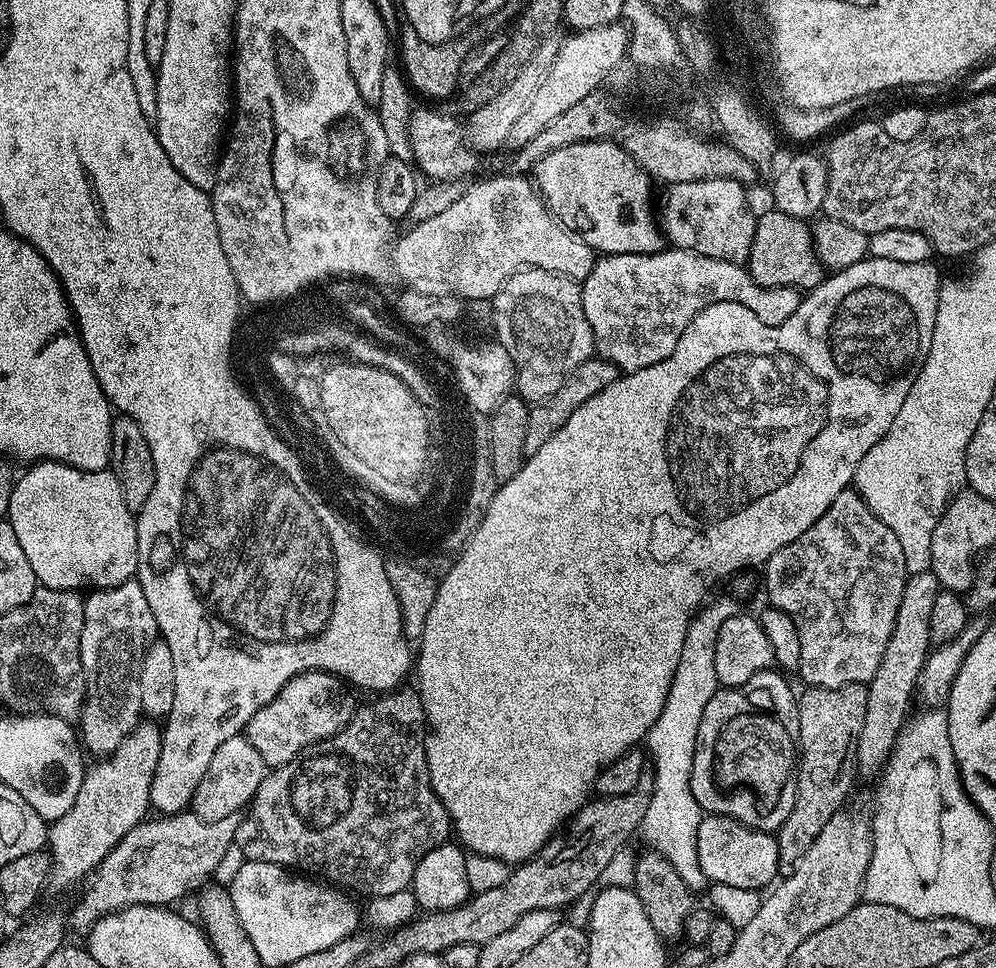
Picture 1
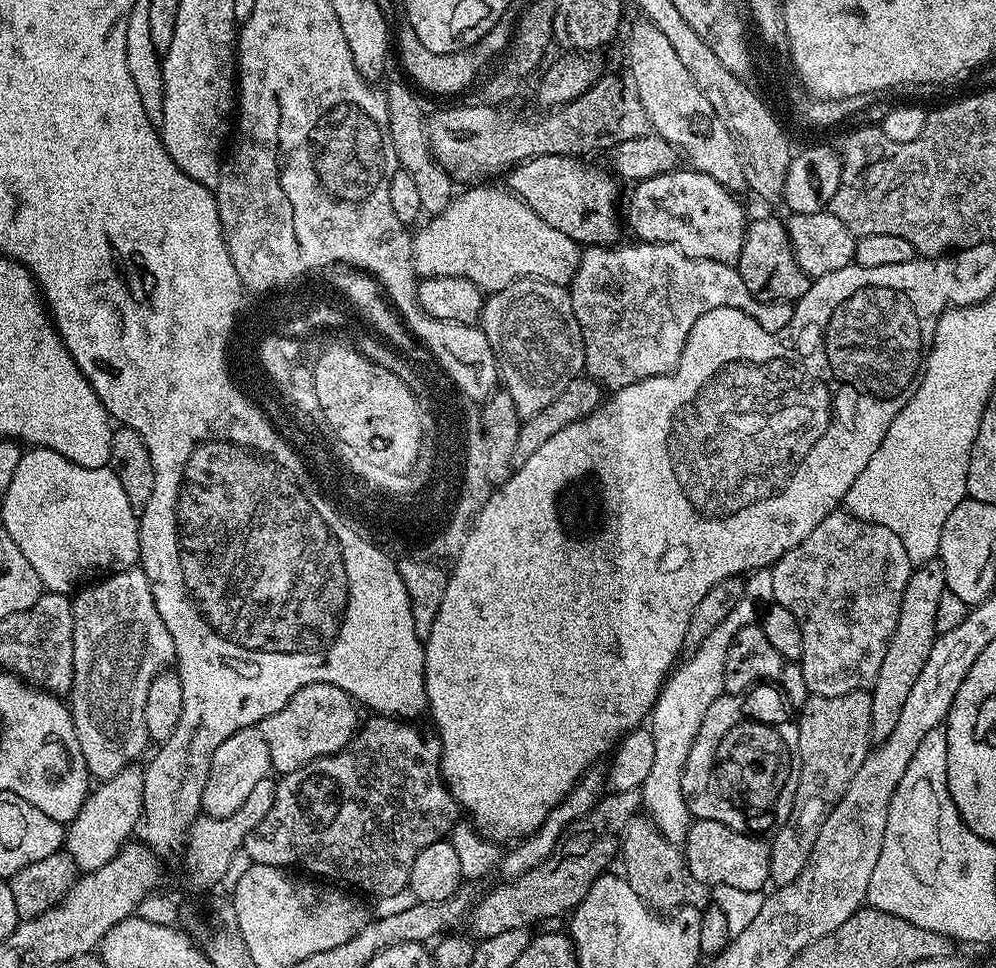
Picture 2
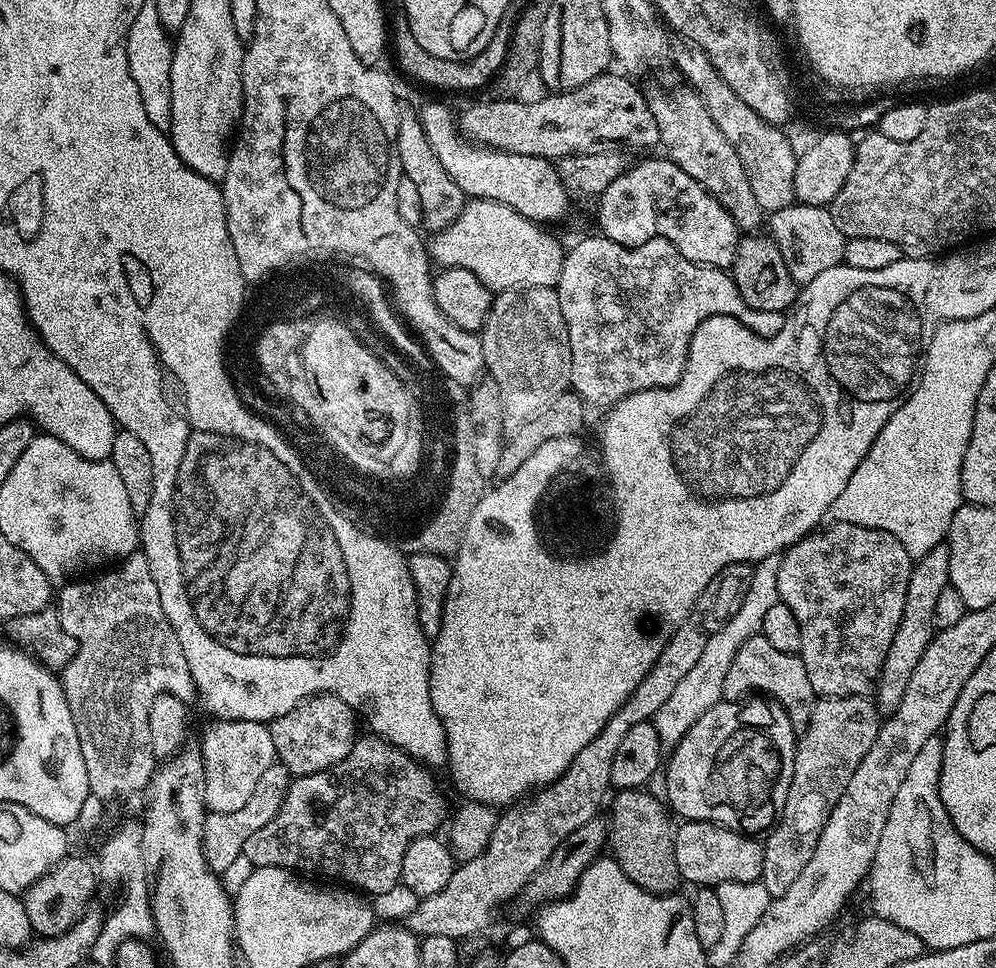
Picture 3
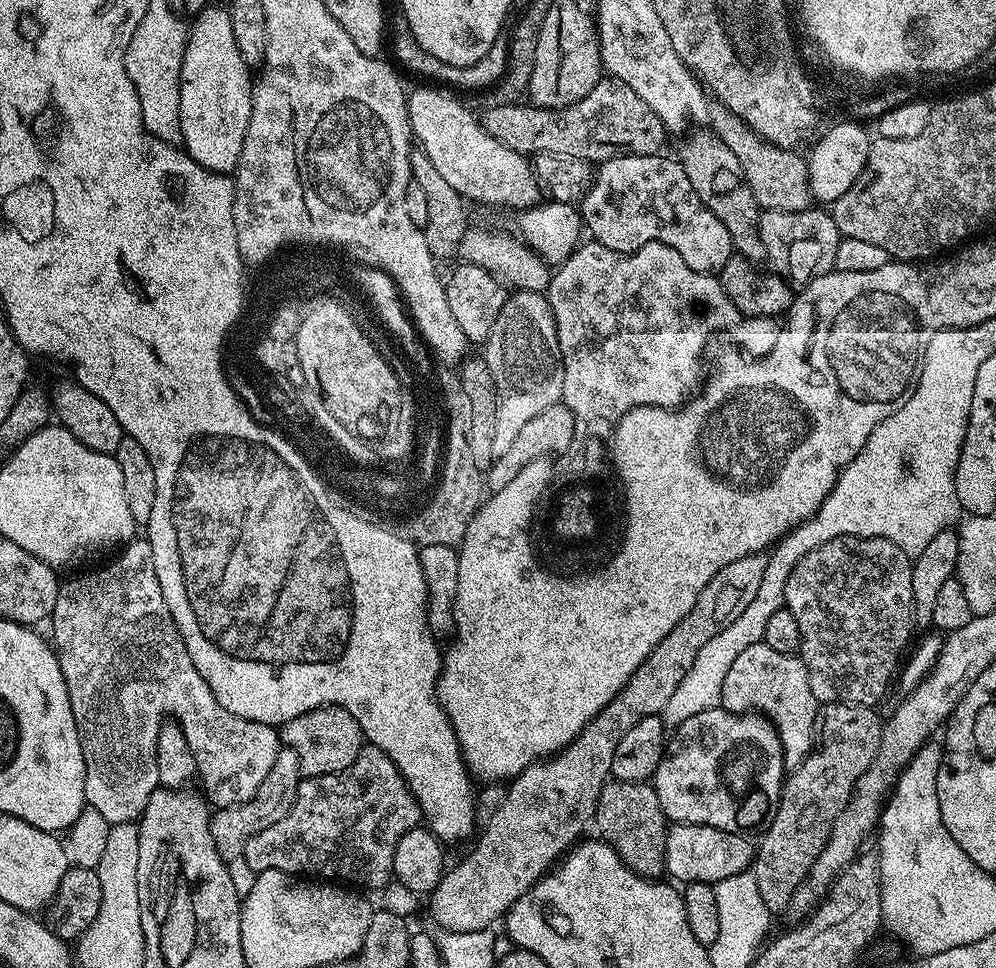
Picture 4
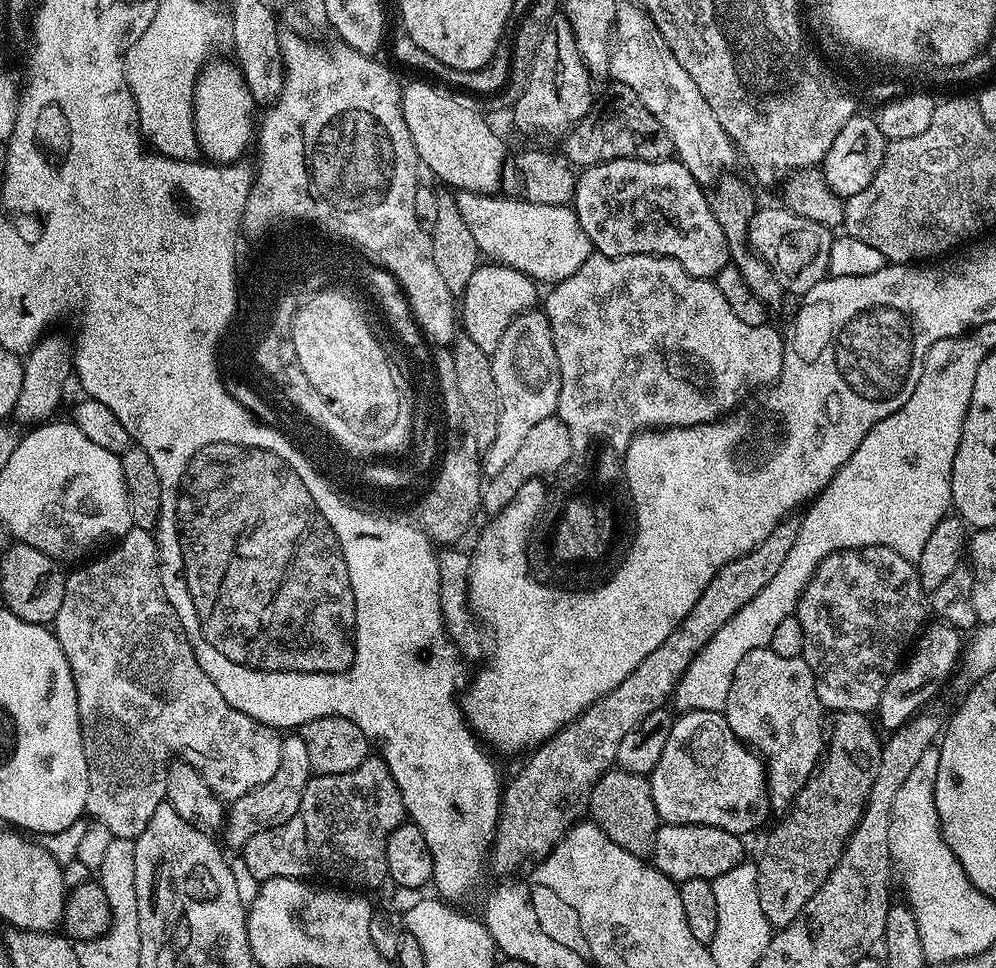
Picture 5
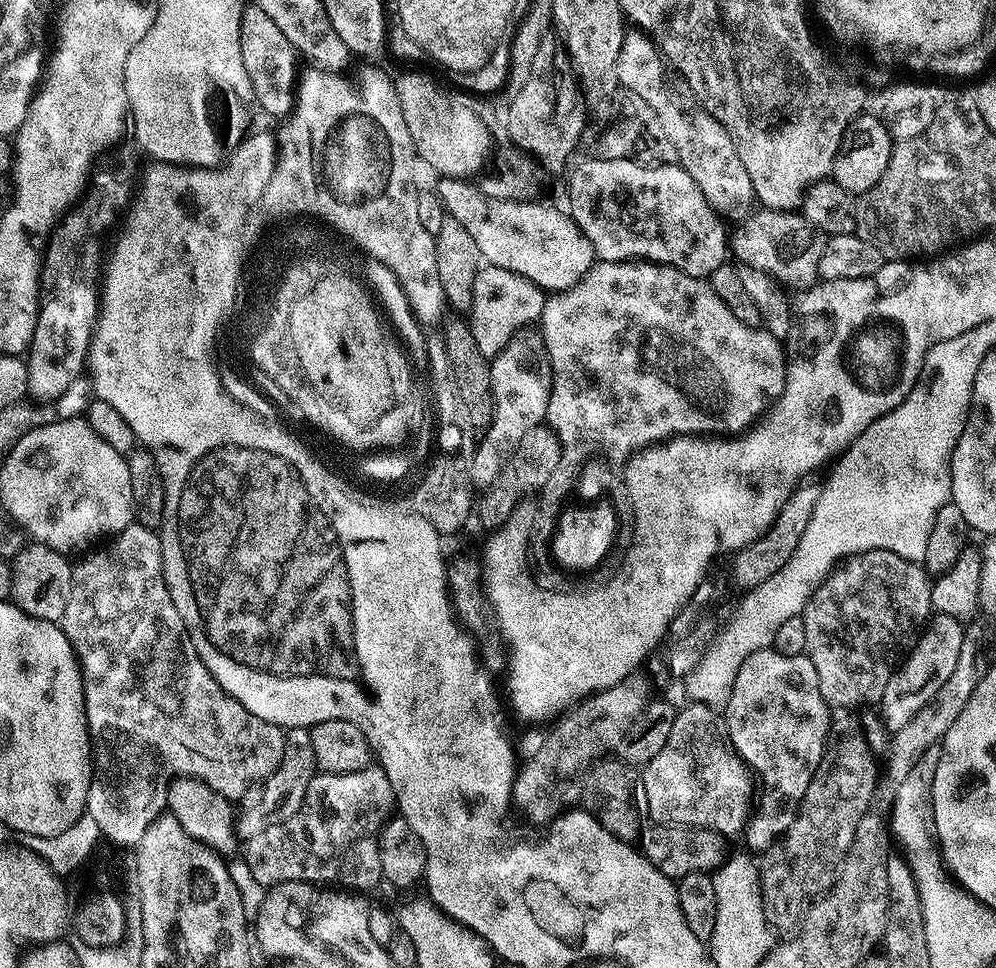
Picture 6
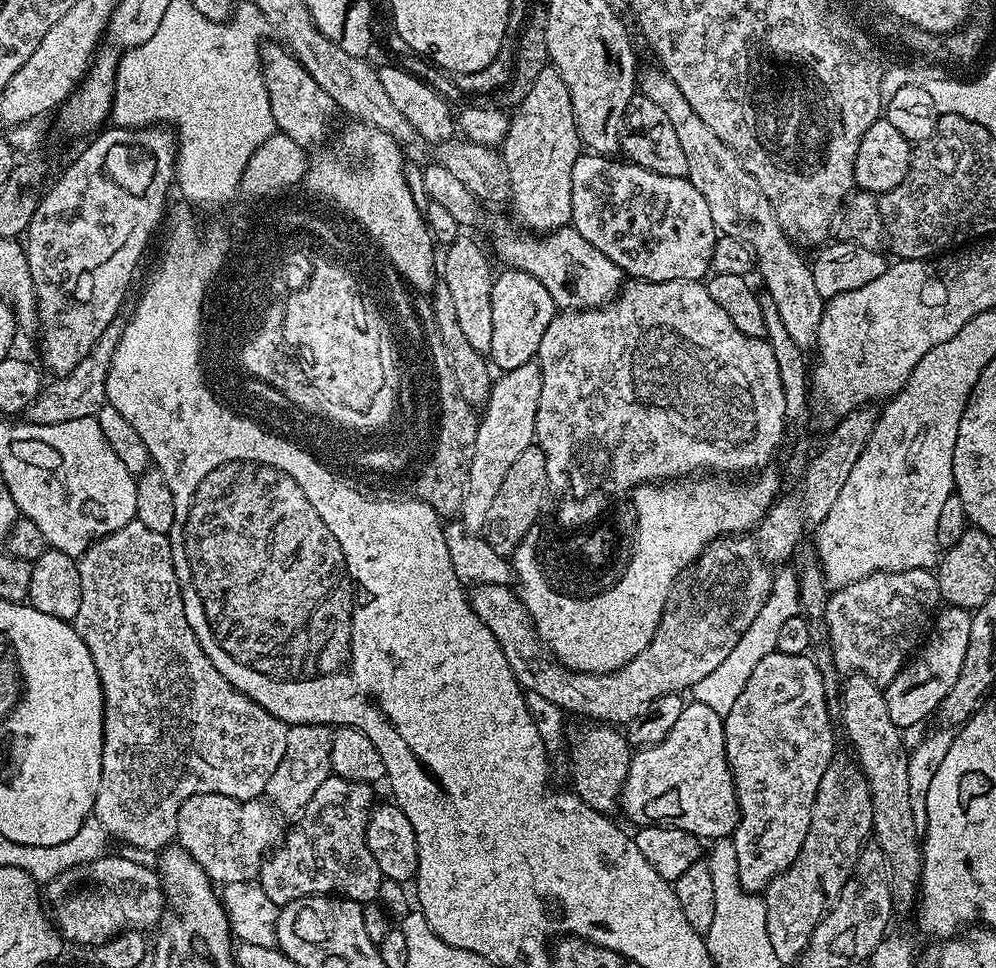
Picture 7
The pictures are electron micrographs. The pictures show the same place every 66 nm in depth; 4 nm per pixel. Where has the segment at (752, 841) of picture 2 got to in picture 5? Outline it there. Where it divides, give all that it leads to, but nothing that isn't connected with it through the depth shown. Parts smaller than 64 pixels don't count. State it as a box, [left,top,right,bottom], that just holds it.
[650,823,745,882]

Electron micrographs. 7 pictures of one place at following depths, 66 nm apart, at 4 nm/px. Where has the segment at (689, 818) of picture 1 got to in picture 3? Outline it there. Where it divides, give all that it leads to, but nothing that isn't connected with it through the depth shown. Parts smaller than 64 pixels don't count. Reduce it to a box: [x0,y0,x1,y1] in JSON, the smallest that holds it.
[651,556,780,746]

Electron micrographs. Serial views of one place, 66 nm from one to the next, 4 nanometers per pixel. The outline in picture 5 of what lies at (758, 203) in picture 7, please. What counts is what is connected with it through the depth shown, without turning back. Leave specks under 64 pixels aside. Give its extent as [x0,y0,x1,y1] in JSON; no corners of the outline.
[608,3,738,186]

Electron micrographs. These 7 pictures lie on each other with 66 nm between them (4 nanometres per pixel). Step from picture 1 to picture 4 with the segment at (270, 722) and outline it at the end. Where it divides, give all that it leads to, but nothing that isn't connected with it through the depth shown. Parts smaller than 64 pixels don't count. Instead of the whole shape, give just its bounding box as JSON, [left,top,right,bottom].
[278,706,366,777]

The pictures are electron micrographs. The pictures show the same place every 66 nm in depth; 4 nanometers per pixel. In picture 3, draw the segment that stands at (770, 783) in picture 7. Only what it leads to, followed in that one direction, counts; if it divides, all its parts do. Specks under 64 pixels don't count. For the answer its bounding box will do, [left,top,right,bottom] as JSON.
[722,635,818,730]

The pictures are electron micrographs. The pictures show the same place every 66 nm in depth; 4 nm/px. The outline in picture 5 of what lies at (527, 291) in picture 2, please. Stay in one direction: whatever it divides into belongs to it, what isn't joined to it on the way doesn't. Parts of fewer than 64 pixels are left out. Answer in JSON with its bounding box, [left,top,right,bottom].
[482,310,560,477]

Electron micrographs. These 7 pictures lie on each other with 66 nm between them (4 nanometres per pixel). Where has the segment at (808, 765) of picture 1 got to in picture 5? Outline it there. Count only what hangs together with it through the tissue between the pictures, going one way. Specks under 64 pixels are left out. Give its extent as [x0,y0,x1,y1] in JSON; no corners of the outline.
[755,712,882,930]

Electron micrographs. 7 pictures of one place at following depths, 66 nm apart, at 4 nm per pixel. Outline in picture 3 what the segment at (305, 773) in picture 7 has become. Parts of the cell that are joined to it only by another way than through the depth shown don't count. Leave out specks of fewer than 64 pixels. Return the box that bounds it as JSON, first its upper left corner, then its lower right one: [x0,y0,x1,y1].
[204,763,290,874]

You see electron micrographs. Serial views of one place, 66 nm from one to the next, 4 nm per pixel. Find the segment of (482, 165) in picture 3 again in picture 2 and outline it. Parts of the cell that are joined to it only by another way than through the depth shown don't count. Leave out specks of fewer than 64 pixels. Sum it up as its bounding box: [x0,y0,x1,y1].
[507,156,622,246]

